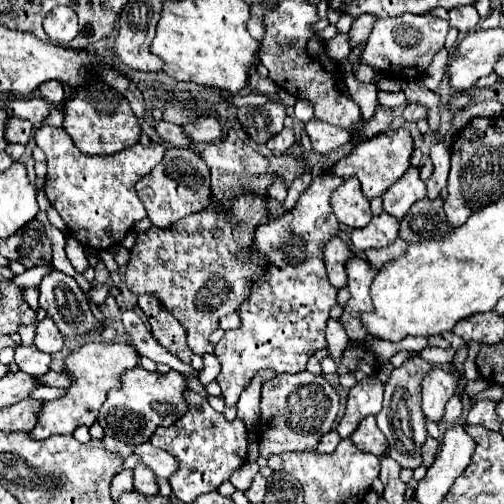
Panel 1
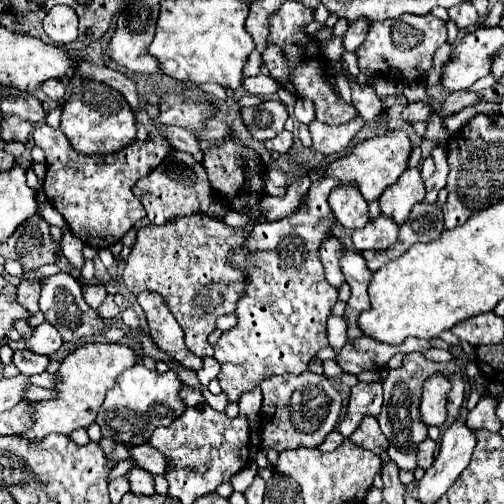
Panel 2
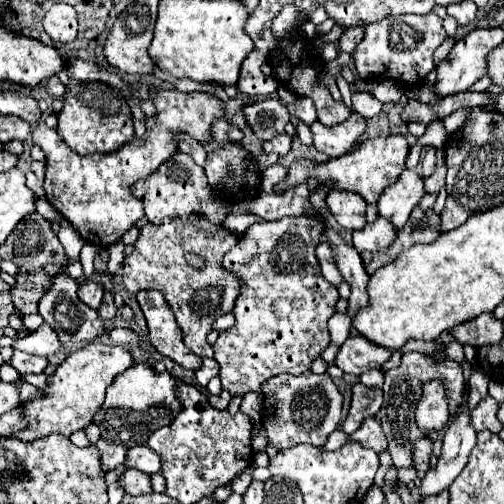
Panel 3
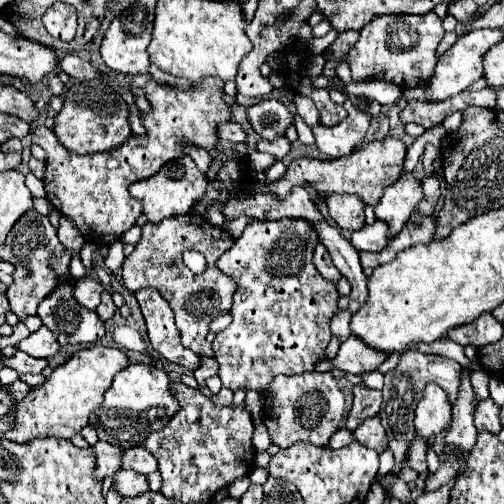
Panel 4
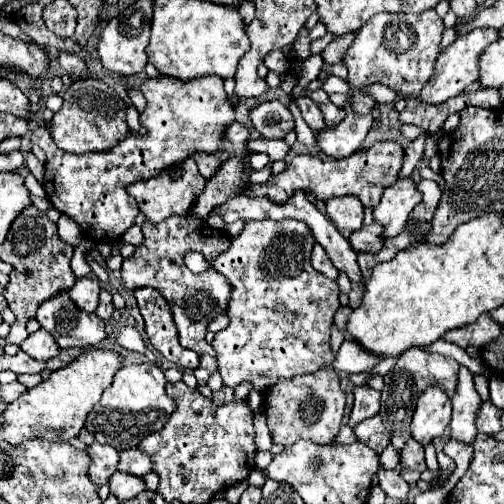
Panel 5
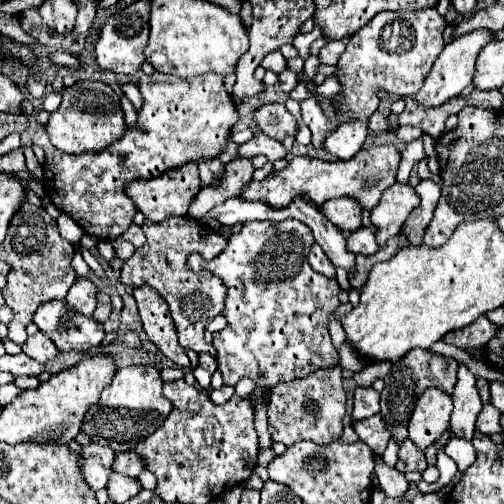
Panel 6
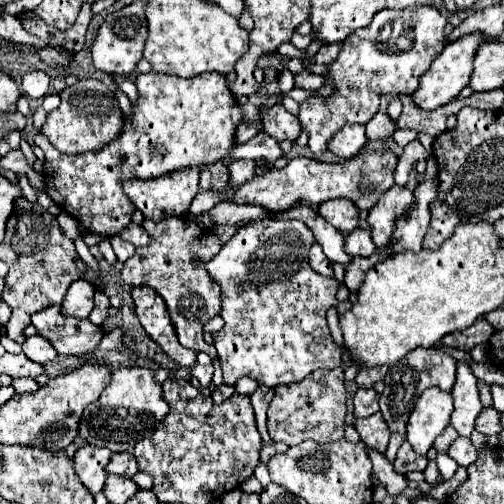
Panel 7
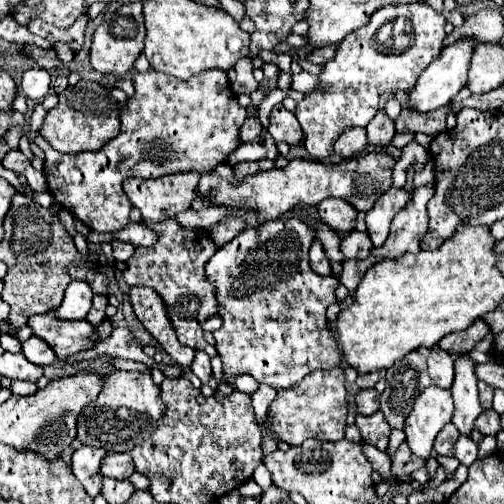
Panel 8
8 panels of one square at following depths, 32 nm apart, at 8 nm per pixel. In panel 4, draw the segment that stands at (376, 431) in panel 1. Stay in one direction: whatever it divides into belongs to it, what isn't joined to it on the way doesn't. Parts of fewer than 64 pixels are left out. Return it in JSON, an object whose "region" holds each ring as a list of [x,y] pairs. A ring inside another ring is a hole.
{"region":[[[378,416],[364,420],[364,422],[356,428],[354,438],[356,438],[360,444],[364,444],[364,446],[376,450],[378,454],[380,454],[384,448],[388,448],[388,436],[386,436],[386,432],[384,432],[384,428],[382,428]]]}

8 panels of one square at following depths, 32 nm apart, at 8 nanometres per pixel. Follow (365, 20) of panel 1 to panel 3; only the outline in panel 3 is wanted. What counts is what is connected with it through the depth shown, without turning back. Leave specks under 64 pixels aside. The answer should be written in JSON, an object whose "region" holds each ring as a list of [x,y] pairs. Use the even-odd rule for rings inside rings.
{"region":[[[356,26],[356,28],[346,28],[338,40],[338,48],[340,52],[352,52],[356,48],[356,44],[362,40],[364,36],[364,26]]]}

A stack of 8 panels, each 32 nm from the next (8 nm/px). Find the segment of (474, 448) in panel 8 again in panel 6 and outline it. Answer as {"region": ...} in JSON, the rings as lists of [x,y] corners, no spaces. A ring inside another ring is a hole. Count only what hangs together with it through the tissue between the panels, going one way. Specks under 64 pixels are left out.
{"region":[[[454,438],[448,442],[448,446],[444,448],[444,452],[454,460],[457,464],[457,472],[454,475],[450,485],[453,487],[466,471],[466,468],[476,460],[474,456],[474,448],[472,448],[472,442],[466,440],[466,438]]]}

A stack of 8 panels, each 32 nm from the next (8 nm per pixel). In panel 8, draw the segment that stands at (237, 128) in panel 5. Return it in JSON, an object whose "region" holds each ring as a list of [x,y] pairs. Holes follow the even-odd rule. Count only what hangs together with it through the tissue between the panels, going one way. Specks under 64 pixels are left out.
{"region":[[[250,116],[250,118],[246,120],[246,124],[242,126],[240,138],[242,138],[242,142],[248,142],[248,140],[254,140],[260,132],[262,132],[262,124],[260,124],[260,120],[258,120],[256,116]]]}

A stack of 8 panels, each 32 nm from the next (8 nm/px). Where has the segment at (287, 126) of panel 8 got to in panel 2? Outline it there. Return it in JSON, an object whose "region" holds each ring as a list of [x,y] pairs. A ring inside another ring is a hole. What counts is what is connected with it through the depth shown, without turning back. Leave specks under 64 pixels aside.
{"region":[[[266,100],[258,106],[242,108],[242,118],[252,136],[264,142],[284,130],[284,124],[288,120],[288,108],[280,100]]]}

